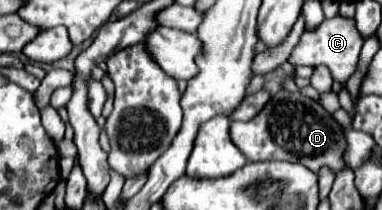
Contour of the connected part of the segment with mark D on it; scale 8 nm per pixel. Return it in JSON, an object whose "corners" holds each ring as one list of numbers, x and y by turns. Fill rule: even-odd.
{"corners":[[280,90,278,94,274,94,268,104,262,108,262,112,258,116,254,116,248,122,232,122,230,124,230,136,234,138,234,144,242,150,242,154,246,154,248,162,272,162,272,160,286,160,286,162,302,162,306,168,310,168,312,172,320,172,322,168,332,170,334,174,342,172,348,168,344,154,346,154,346,138,344,138,344,130,342,126,334,120,334,116,324,110,324,106,308,96,302,96,300,92,288,92,288,90]]}

